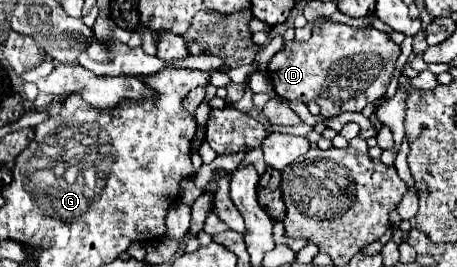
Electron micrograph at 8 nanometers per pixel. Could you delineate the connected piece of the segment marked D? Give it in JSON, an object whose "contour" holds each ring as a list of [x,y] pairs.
{"contour":[[[318,16],[310,24],[312,38],[308,42],[286,42],[268,64],[268,76],[280,98],[316,102],[324,118],[334,118],[346,110],[362,112],[386,94],[386,86],[394,78],[396,60],[402,52],[386,32],[332,22],[326,16]]]}

